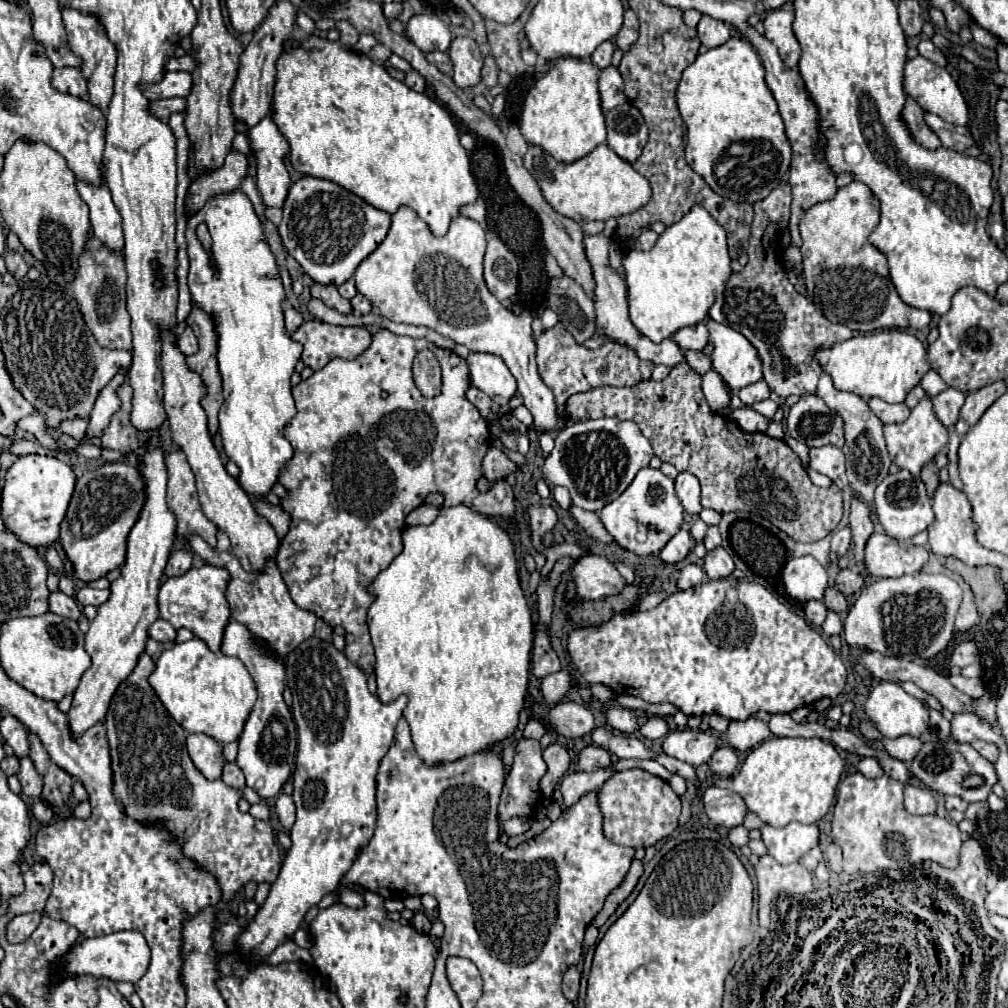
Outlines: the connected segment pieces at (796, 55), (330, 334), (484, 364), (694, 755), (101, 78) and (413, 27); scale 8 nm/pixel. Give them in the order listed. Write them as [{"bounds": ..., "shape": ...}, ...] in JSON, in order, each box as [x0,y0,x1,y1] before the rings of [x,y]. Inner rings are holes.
[{"bounds":[764,10,800,68],"shape":[[[772,10],[764,18],[764,28],[766,28],[766,38],[778,48],[782,62],[788,68],[796,68],[800,60],[800,44],[792,32],[792,20],[794,12],[792,10]]]},{"bounds":[292,320,372,372],"shape":[[[320,320],[304,322],[292,338],[304,346],[302,362],[314,372],[324,368],[332,358],[352,360],[372,344],[372,334],[364,326],[342,328]]]},{"bounds":[466,352,516,404],"shape":[[[470,352],[466,362],[470,368],[470,384],[488,394],[496,404],[506,404],[516,394],[514,376],[499,356]]]},{"bounds":[662,730,716,766],"shape":[[[676,730],[662,744],[664,752],[672,758],[688,762],[692,766],[706,764],[716,752],[716,738],[704,730]]]},{"bounds":[62,8,116,110],"shape":[[[62,8],[62,18],[64,18],[64,26],[66,26],[66,34],[68,34],[68,44],[72,48],[72,52],[76,56],[82,58],[84,66],[84,78],[88,80],[88,94],[90,94],[90,102],[104,110],[108,108],[108,102],[112,98],[112,86],[114,86],[114,70],[116,70],[116,48],[114,44],[108,40],[104,26],[100,24],[96,14],[86,14],[74,8]]]},{"bounds":[406,14,452,52],"shape":[[[418,14],[412,16],[406,24],[406,36],[424,52],[446,52],[452,42],[450,26],[436,14]]]}]

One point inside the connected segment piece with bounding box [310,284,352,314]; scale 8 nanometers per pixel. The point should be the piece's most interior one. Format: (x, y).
(329, 295)

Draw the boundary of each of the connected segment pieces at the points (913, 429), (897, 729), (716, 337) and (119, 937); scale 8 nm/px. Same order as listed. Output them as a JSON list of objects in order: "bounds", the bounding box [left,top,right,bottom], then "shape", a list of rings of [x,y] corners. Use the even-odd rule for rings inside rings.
[{"bounds":[884,398,948,476],"shape":[[[922,398],[916,408],[912,410],[910,418],[904,420],[902,424],[886,424],[884,426],[884,438],[886,438],[886,446],[888,446],[888,452],[890,452],[890,458],[892,462],[902,468],[902,470],[908,470],[912,476],[918,476],[922,466],[926,462],[930,462],[934,458],[934,454],[938,450],[942,450],[948,442],[948,432],[946,428],[936,420],[934,416],[934,410],[932,410],[932,402],[930,398]]]},{"bounds":[866,682,930,738],"shape":[[[880,682],[866,700],[866,714],[868,718],[878,726],[878,730],[886,738],[900,738],[900,736],[912,736],[918,738],[922,732],[930,728],[928,720],[928,708],[914,696],[906,694],[900,684],[896,682]]]},{"bounds":[706,320,762,392],"shape":[[[708,320],[706,326],[710,332],[708,344],[712,346],[712,370],[722,376],[724,384],[732,392],[738,392],[740,388],[758,382],[762,378],[762,368],[754,346],[730,326],[714,320]]]},{"bounds":[62,930,150,982],"shape":[[[128,930],[128,932],[114,932],[100,938],[88,938],[76,944],[62,960],[62,966],[66,974],[70,976],[82,976],[90,974],[96,978],[110,978],[114,982],[126,980],[126,982],[138,982],[150,964],[150,948],[140,932]]]}]

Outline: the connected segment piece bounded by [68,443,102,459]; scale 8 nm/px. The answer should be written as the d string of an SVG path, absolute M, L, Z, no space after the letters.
M79 444L79 446L74 450L68 453L75 452L78 455L82 455L88 459L97 459L101 456L102 447L98 447L90 444Z

